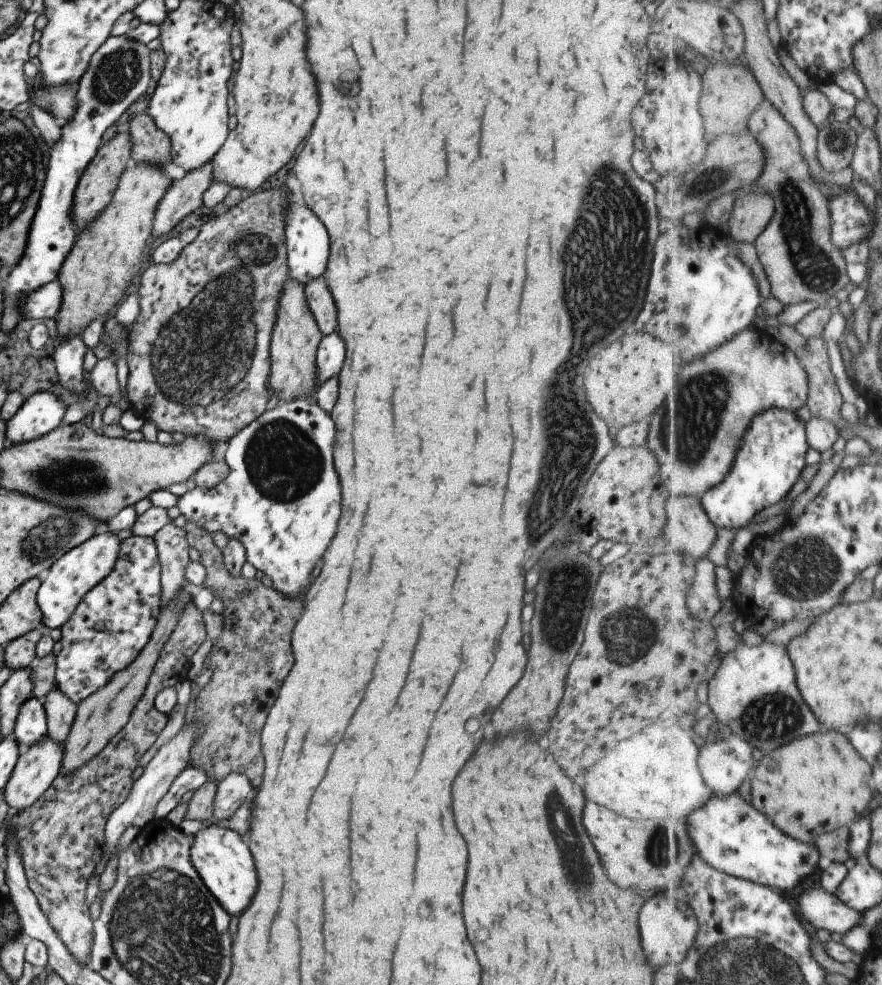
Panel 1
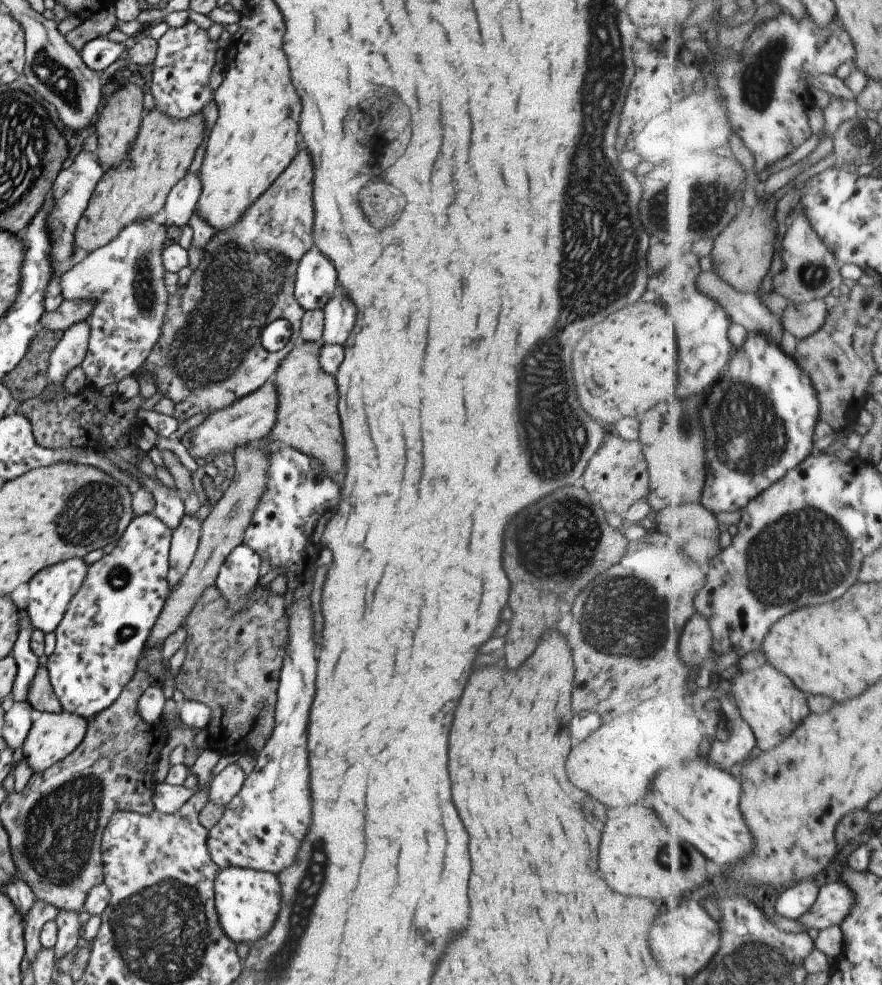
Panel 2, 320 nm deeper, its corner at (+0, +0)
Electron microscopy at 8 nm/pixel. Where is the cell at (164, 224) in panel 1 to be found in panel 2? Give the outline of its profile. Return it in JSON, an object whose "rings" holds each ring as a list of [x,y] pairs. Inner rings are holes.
{"rings":[[[64,300],[59,310],[44,312],[40,318],[40,328],[66,331],[78,322],[89,321],[92,310],[94,310],[92,300]]]}

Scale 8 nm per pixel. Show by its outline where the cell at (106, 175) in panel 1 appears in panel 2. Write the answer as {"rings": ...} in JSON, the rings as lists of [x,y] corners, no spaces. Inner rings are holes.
{"rings":[[[126,83],[124,86],[117,88],[116,92],[106,102],[106,106],[102,108],[100,115],[97,116],[98,148],[94,155],[103,169],[116,168],[124,159],[127,159],[143,119],[144,95],[142,87],[135,83]]]}

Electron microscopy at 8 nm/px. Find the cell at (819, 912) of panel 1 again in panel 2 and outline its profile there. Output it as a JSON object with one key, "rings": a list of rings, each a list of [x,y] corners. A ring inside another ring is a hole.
{"rings":[[[801,881],[792,888],[779,893],[776,911],[784,916],[802,920],[806,913],[810,913],[819,899],[821,887],[816,881]]]}

